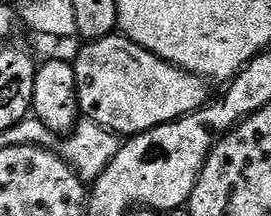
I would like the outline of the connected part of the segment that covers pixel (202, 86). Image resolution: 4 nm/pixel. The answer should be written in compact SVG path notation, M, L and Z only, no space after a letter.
M111 35L83 44L82 47L78 58L73 58L72 61L76 71L76 91L82 108L81 116L85 120L94 121L108 133L129 139L136 133L147 133L158 125L167 125L170 121L187 117L211 100L211 86L207 78L198 77L195 73L189 73L179 65L172 64L171 61L160 59L152 51L140 47L125 35Z

